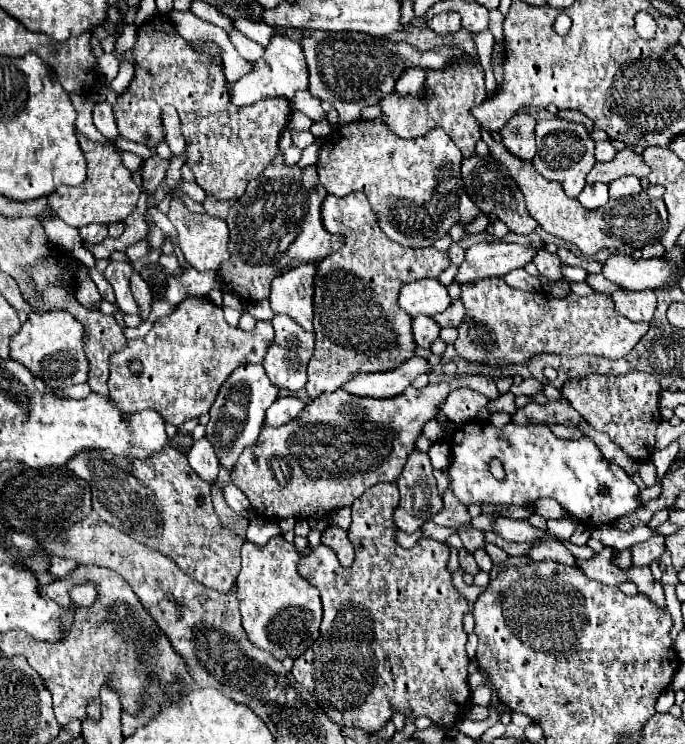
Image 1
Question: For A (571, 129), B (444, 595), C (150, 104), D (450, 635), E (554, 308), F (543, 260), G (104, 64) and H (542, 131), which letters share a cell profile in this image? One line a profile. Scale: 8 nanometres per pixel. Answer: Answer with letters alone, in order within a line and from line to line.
A H
B D
C
E
F
G

